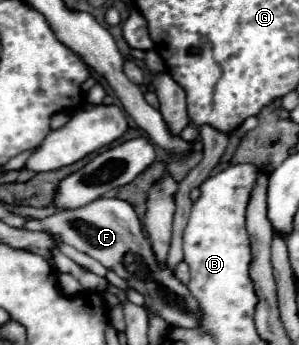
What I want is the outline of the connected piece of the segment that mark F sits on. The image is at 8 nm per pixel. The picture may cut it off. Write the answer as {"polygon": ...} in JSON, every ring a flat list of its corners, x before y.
{"polygon":[[99,198,75,210,59,210,41,220,25,220,23,228,31,232,57,234,63,242,71,244,79,252,87,252,105,268,113,270,117,276,127,280,131,288,143,294,151,312,161,316,165,322,183,328,191,328,195,326,195,322,199,322,199,304,195,302,195,298,191,298,187,286,181,284,165,264,157,262,149,240,143,236,141,222,129,202,119,198]]}

